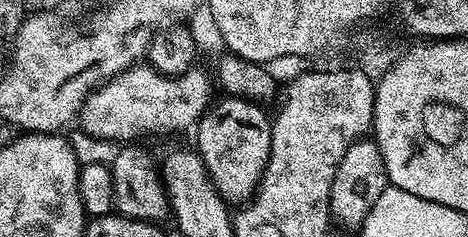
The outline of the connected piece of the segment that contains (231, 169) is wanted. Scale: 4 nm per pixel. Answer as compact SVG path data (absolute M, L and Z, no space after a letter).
M226 95L224 99L218 104L216 101L197 121L195 148L207 166L217 193L230 205L241 206L252 200L261 175L265 173L271 154L271 116L261 109L264 107L260 103L240 96Z

